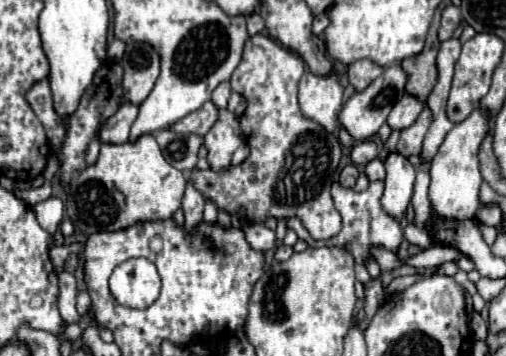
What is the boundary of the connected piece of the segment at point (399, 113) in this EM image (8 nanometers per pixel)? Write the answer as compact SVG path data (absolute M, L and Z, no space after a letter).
M405 94L393 106L393 110L391 110L389 118L387 118L387 124L391 126L391 130L405 130L407 126L411 126L417 120L417 116L421 114L421 110L423 110L423 104L415 96Z

